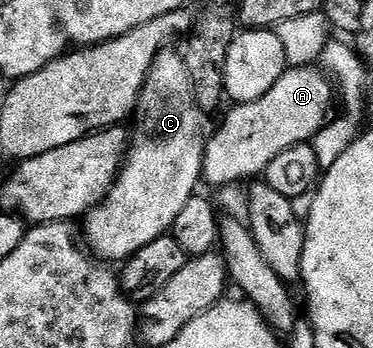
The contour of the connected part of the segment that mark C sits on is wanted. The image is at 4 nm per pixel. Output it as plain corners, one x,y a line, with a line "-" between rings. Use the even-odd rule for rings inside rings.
170,47
162,50
151,63
146,82
139,91
138,106
132,118
134,133
132,129
122,168
106,198
84,218
85,248
95,258
106,263
114,263
110,261
125,263
132,255
136,255
136,251
140,251
140,247
148,247
148,243
167,236
174,228
176,215
180,215
180,210
188,204
188,199
192,199
199,192
200,158
204,148
204,136
202,137
204,114
194,98
183,54
173,51
174,49

